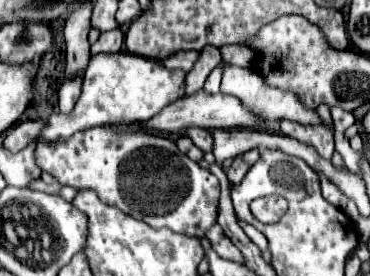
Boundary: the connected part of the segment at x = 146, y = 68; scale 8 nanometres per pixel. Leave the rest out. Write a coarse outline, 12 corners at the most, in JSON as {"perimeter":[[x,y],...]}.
{"perimeter":[[92,57],[72,113],[40,139],[144,123],[184,97],[184,71]]}

